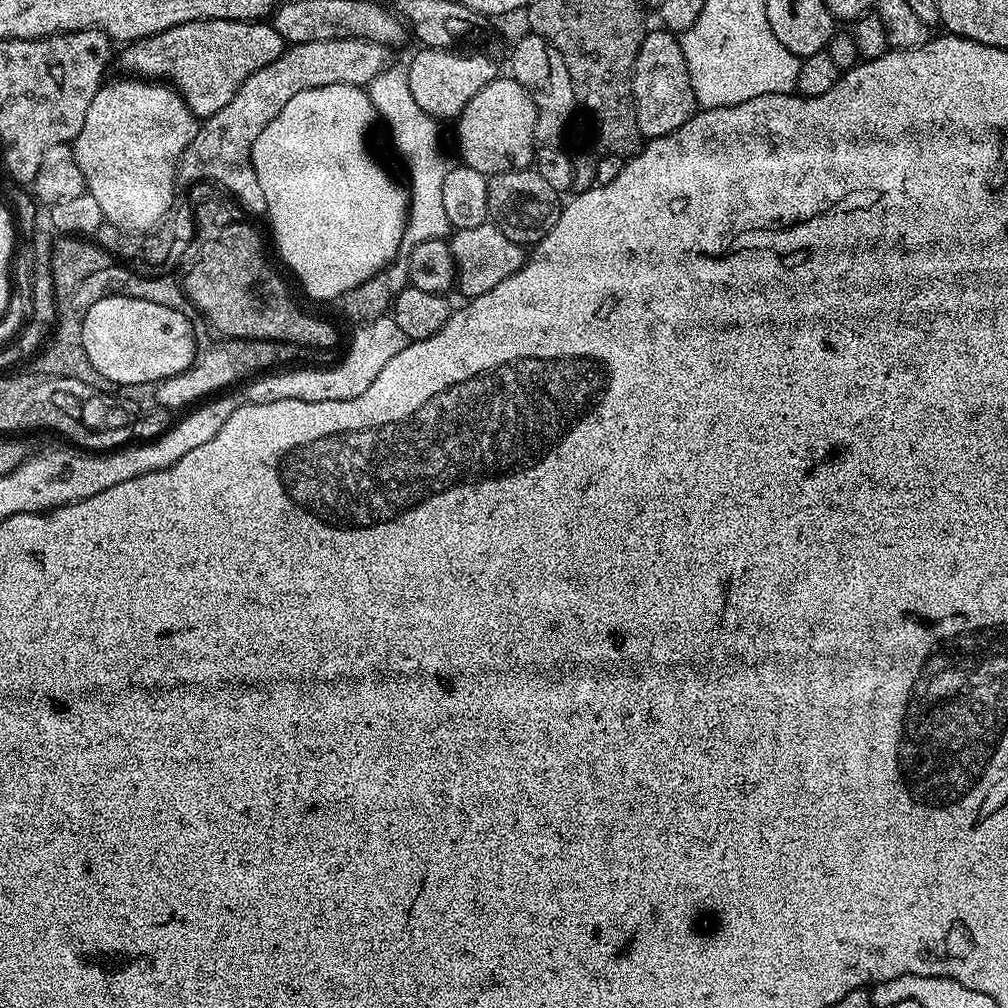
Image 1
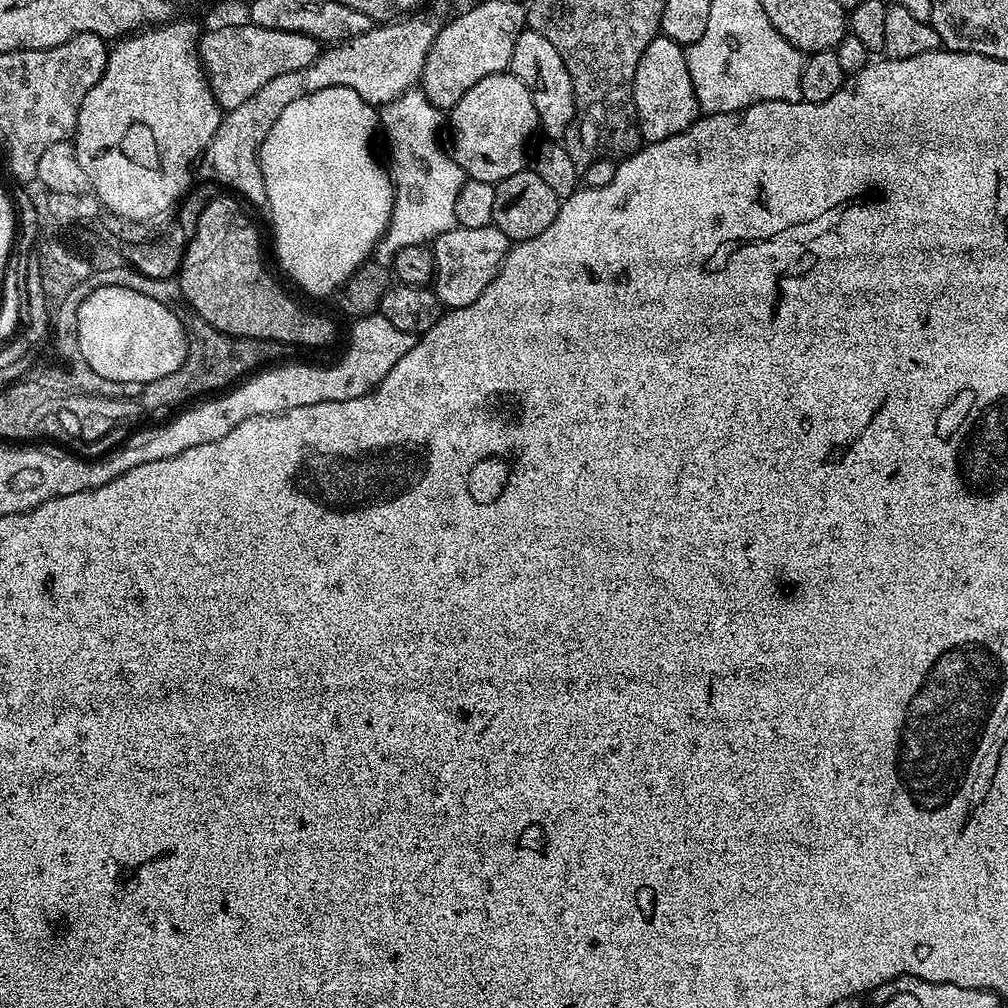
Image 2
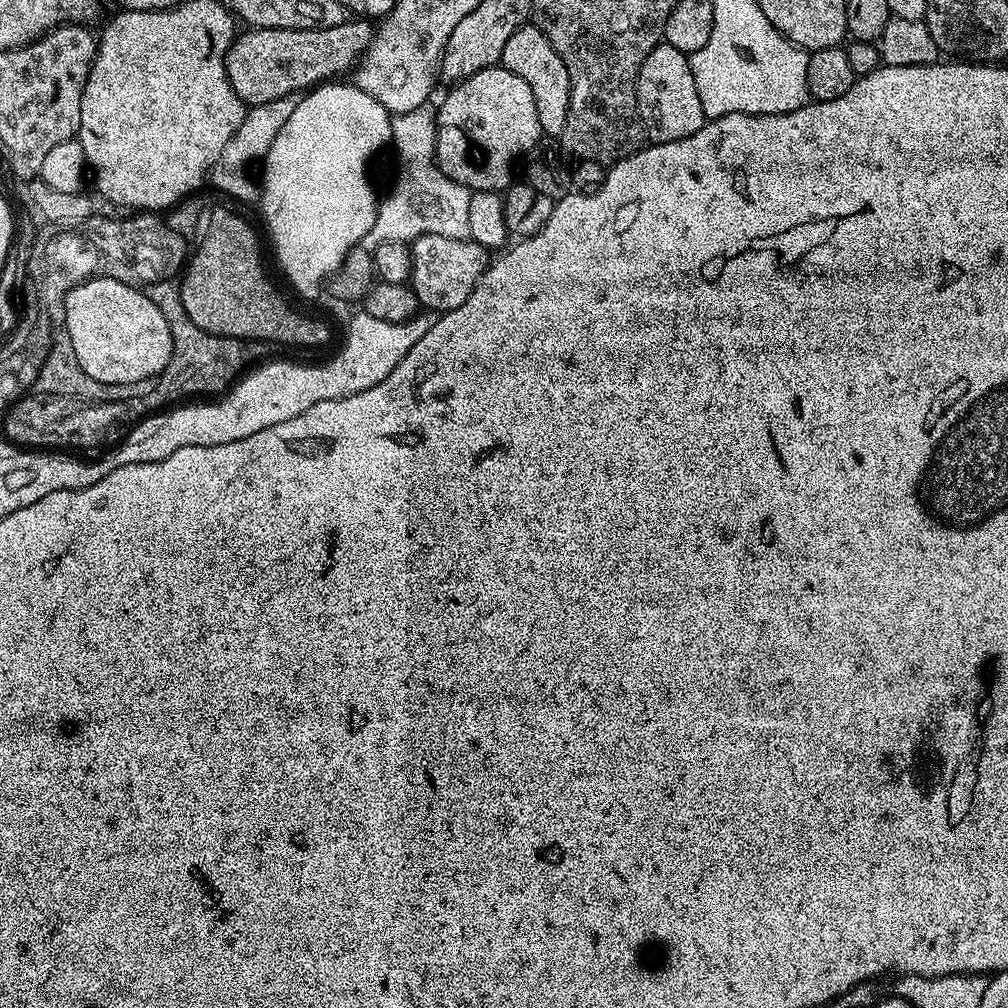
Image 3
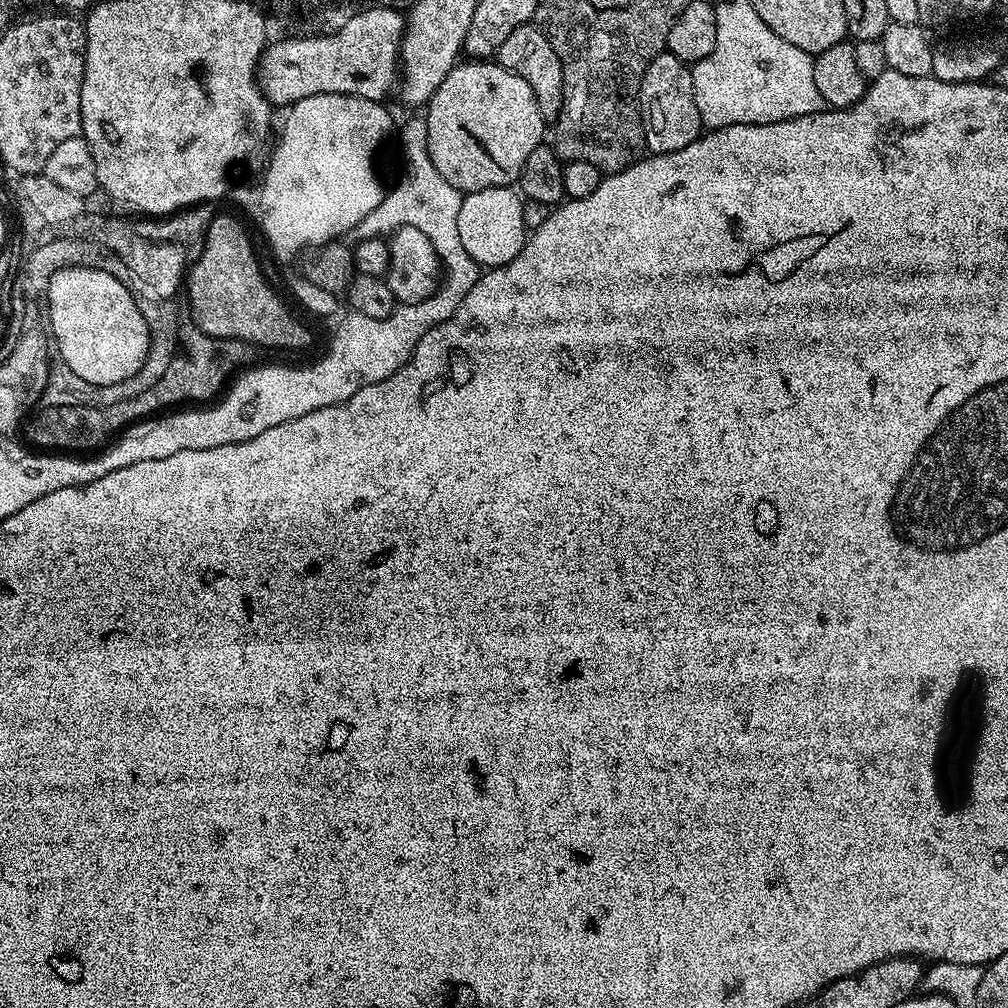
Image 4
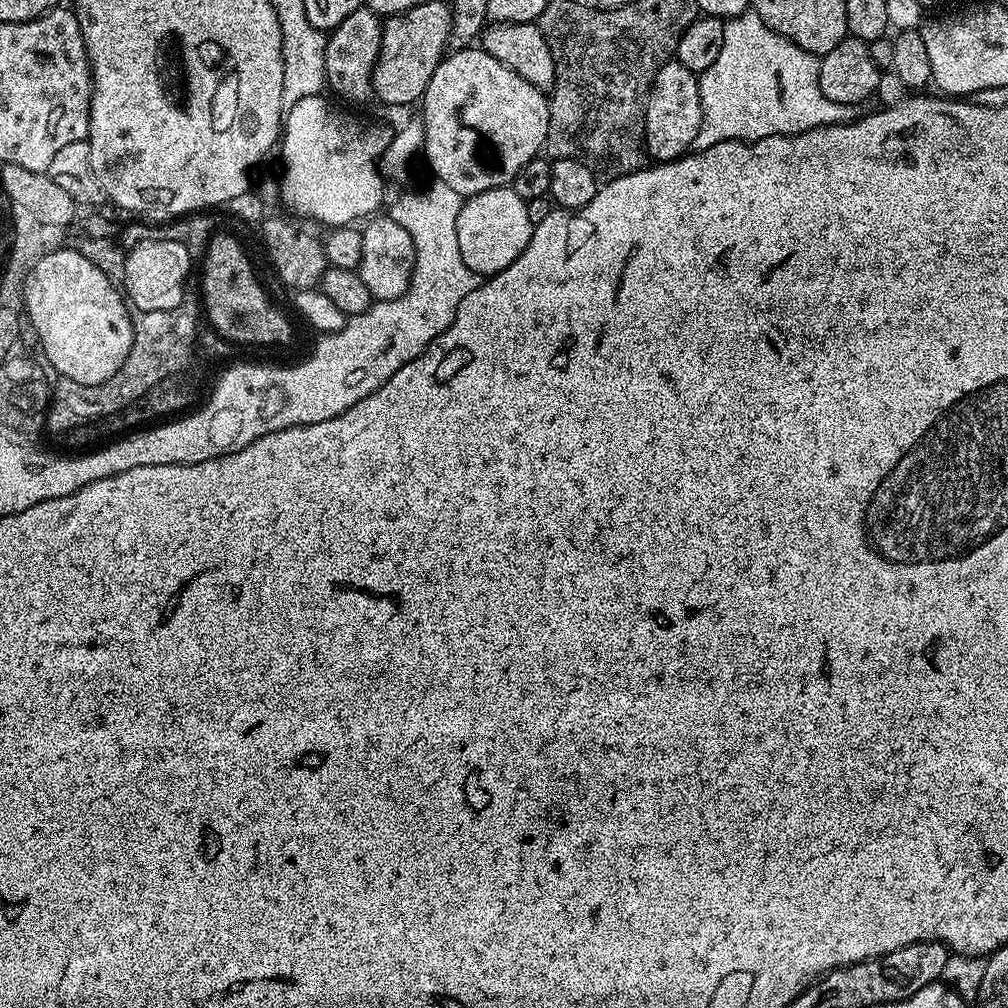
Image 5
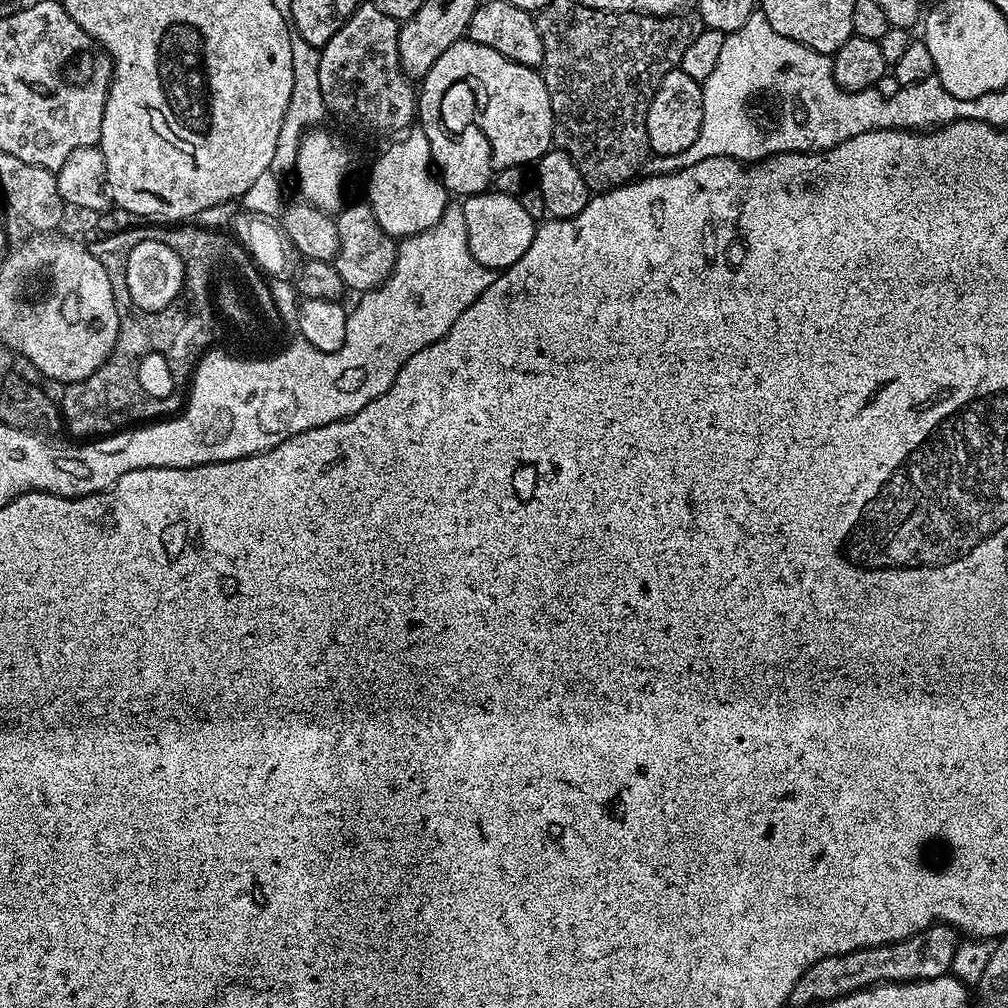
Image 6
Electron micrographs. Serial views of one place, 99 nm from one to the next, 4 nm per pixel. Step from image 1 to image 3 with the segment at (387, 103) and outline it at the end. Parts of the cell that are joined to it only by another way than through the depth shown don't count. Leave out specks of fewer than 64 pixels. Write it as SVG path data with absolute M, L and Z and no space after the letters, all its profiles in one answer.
M425 106L392 116L390 149L396 155L396 173L388 197L379 201L374 226L363 235L359 247L373 252L382 242L410 244L420 235L442 234L442 238L467 240L470 237L471 188L454 182L440 172L436 162L436 114Z

